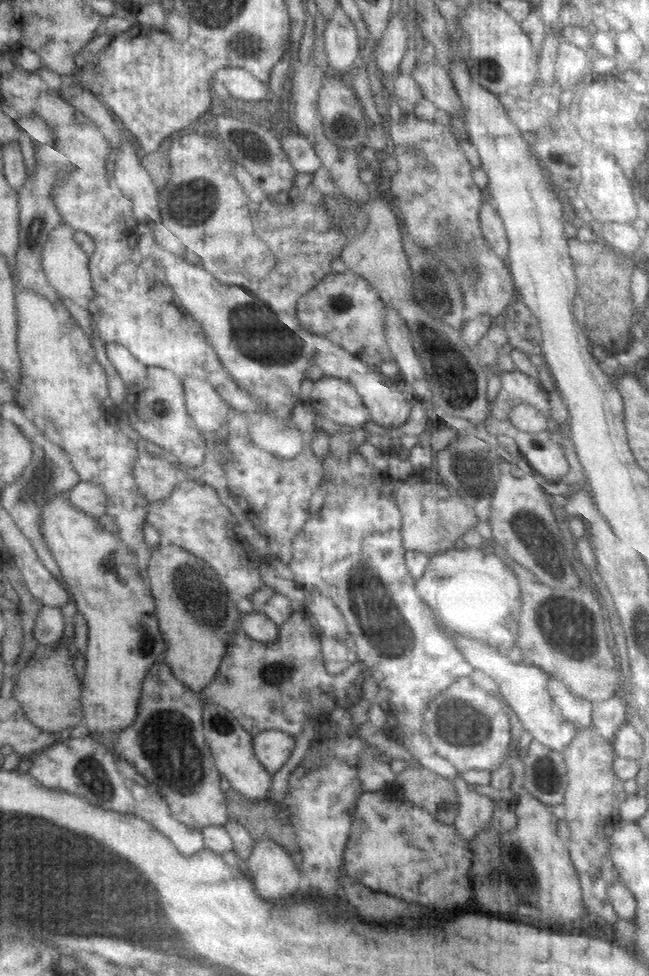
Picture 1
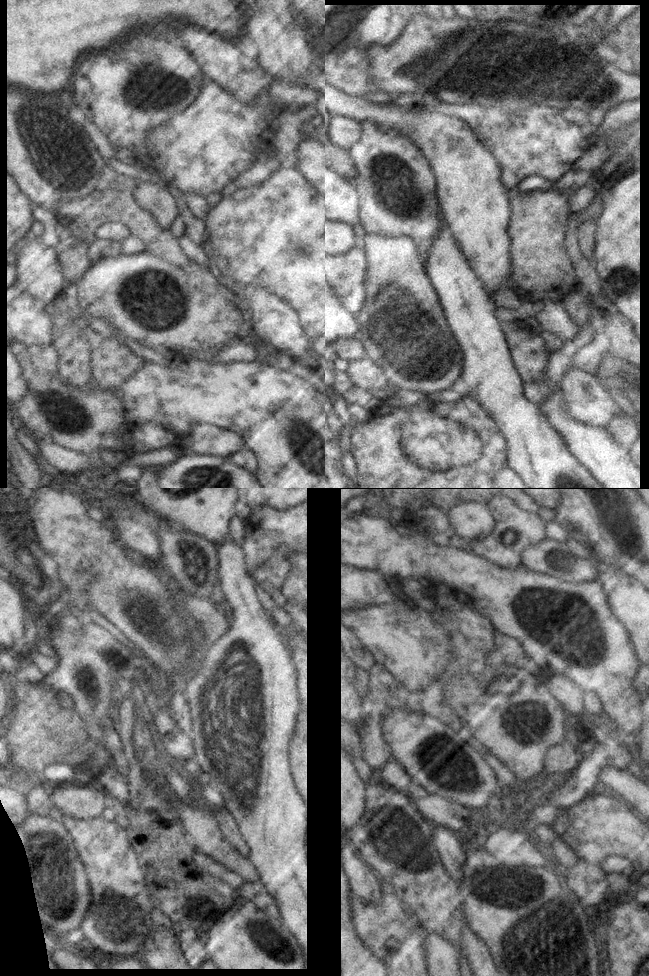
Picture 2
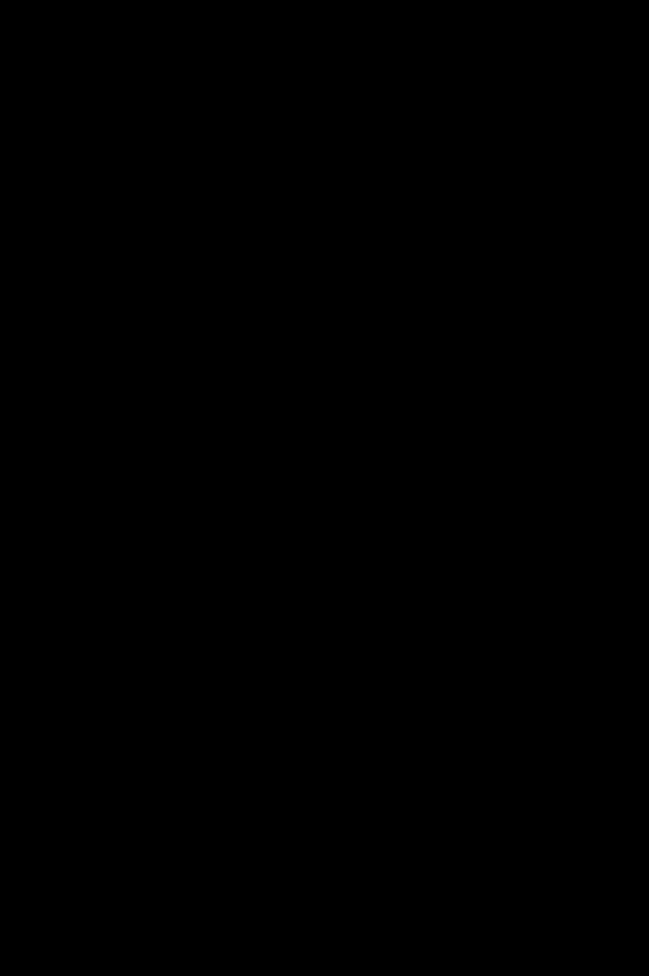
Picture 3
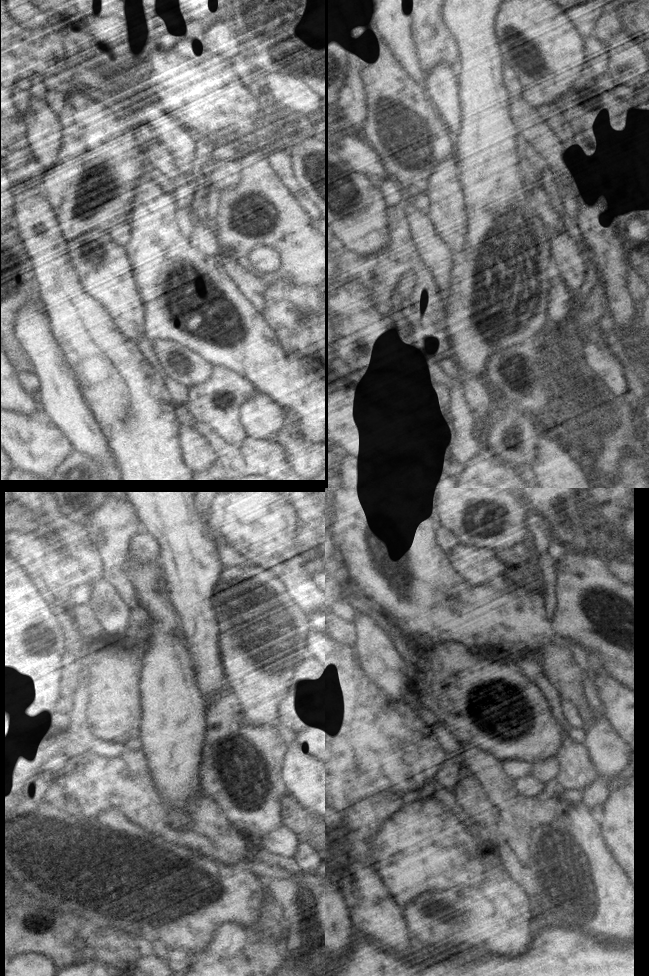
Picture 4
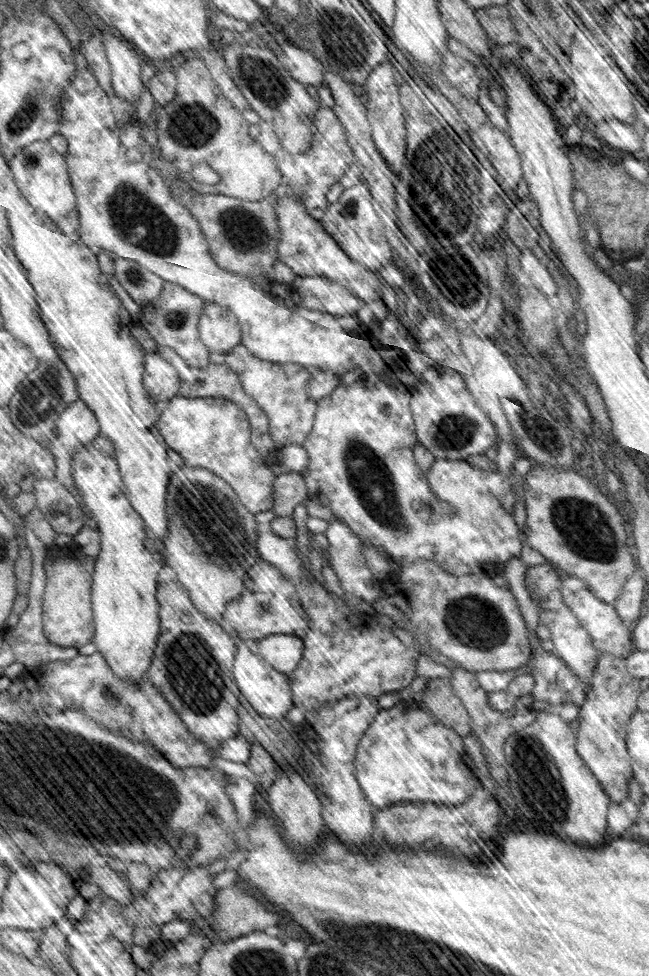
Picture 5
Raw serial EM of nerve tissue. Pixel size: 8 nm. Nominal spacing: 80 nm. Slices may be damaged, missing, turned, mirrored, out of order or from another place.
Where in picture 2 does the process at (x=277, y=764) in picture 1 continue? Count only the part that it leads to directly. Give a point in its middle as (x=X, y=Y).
(x=328, y=237)

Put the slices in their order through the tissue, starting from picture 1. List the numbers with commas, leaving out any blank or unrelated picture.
1, 5, 4, 2

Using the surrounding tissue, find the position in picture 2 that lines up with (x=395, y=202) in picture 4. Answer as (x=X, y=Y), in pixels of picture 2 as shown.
(x=392, y=771)

